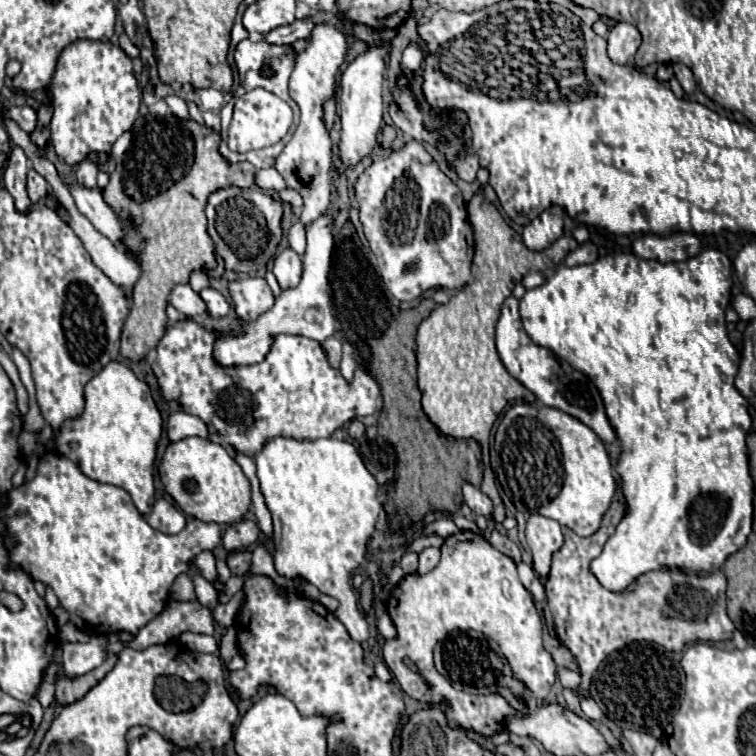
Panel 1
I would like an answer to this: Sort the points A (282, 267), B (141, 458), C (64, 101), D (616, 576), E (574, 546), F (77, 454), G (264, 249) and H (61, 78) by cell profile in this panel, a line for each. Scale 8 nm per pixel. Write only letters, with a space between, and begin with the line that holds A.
A
B F
C H
D
E
G

